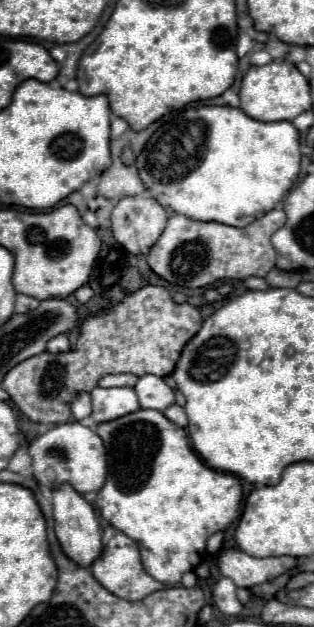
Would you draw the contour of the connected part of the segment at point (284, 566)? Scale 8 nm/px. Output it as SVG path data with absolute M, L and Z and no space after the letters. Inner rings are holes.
M222 549L218 553L218 571L222 577L228 577L236 587L252 587L258 583L272 581L282 573L296 567L296 557L250 557L240 549Z

